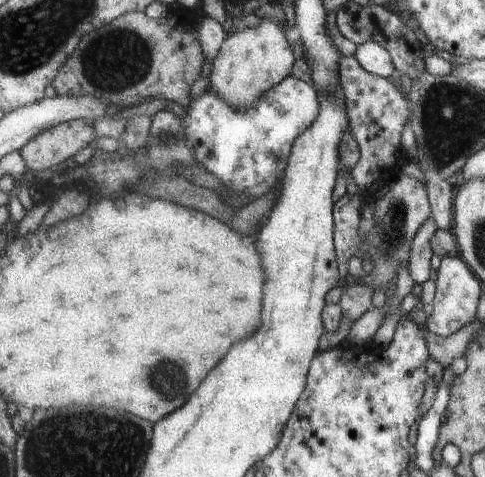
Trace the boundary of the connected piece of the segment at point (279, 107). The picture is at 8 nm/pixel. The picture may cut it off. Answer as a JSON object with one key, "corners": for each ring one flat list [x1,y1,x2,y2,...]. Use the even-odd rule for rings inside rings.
{"corners":[[290,74,282,82,265,90,253,107,245,111,235,111,220,95,215,95,206,88,201,96,188,104,186,116,181,118,181,126,185,129,198,166,203,166,234,192,246,192,254,199,281,182,294,140,309,128,320,110,317,95,312,84,306,84]]}

